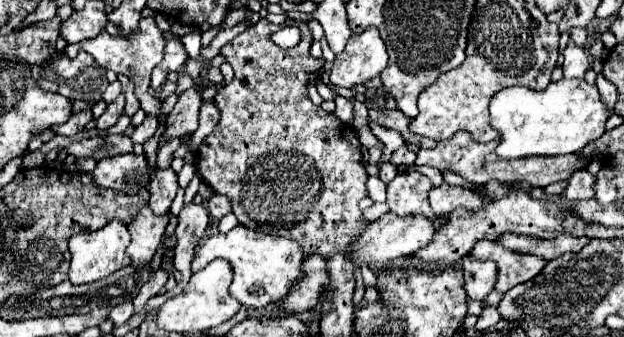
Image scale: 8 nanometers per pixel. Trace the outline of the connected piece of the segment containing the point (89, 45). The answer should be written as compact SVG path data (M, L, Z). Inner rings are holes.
M142 18L140 20L140 34L132 34L132 38L120 38L120 36L110 36L108 32L100 32L96 38L92 40L84 40L77 44L68 44L64 48L64 52L69 58L75 58L80 50L88 52L94 56L94 60L108 68L108 70L114 70L116 74L124 74L128 76L132 82L134 82L134 90L136 90L136 98L140 100L140 106L144 108L146 114L150 116L160 116L162 110L162 102L148 96L148 86L150 86L150 74L154 70L156 64L160 64L162 60L162 50L164 50L164 36L162 36L162 30L156 26L154 18Z

